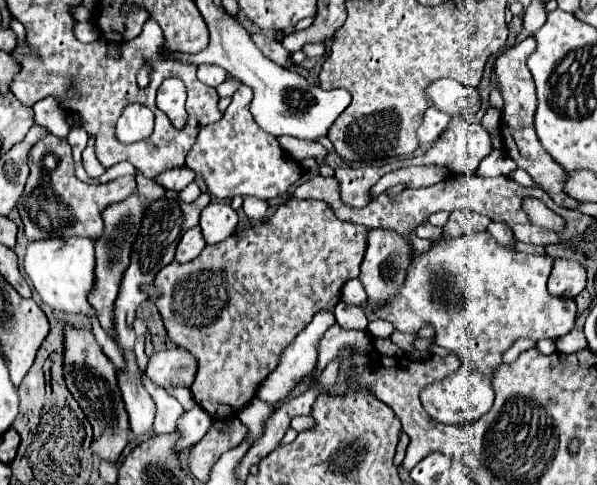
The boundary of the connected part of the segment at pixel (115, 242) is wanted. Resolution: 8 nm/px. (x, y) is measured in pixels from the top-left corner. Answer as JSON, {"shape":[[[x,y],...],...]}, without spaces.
{"shape":[[[135,191],[129,195],[129,199],[121,203],[113,203],[113,207],[105,207],[103,221],[105,221],[105,239],[95,239],[95,285],[89,293],[89,305],[97,311],[97,319],[103,327],[103,331],[115,339],[115,327],[113,327],[113,305],[119,293],[119,285],[123,279],[125,269],[129,267],[129,255],[133,247],[133,239],[137,239],[137,231],[141,229],[141,219],[145,217],[145,207],[149,203]]]}

